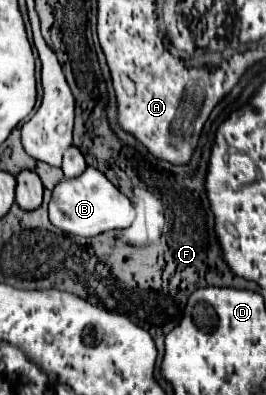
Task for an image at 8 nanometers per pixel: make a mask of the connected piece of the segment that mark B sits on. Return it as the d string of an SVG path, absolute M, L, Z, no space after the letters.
M86 168L86 172L80 178L62 180L56 186L50 202L50 222L66 234L76 234L84 238L98 236L106 230L128 228L134 222L134 218L136 210L132 200L124 196L116 186L112 186L110 180L96 168Z

